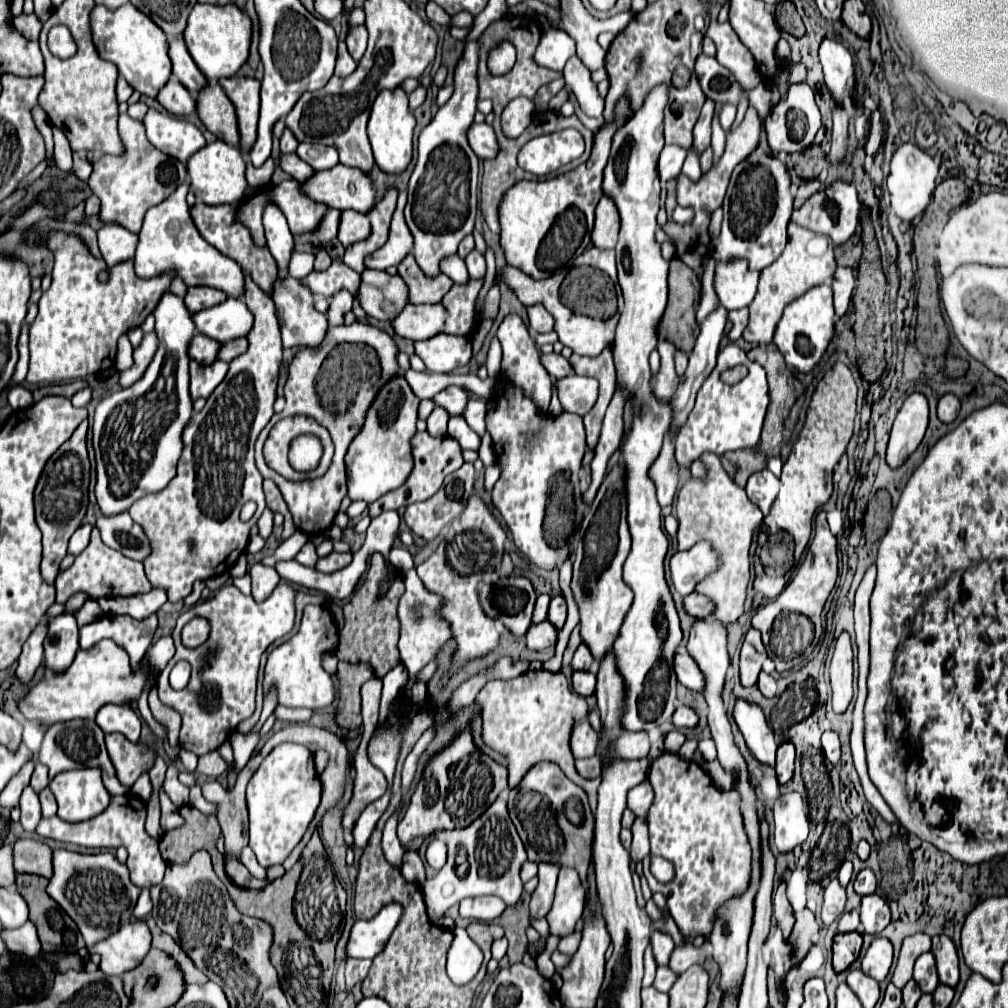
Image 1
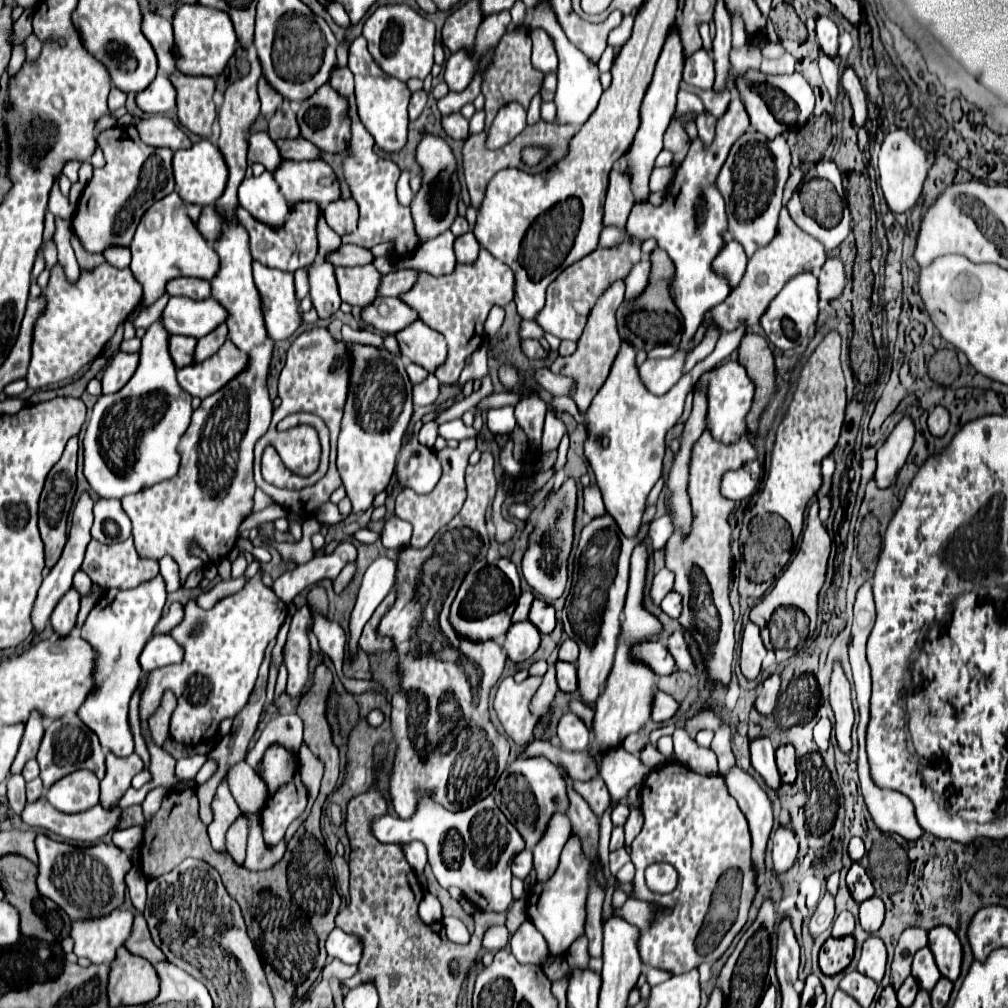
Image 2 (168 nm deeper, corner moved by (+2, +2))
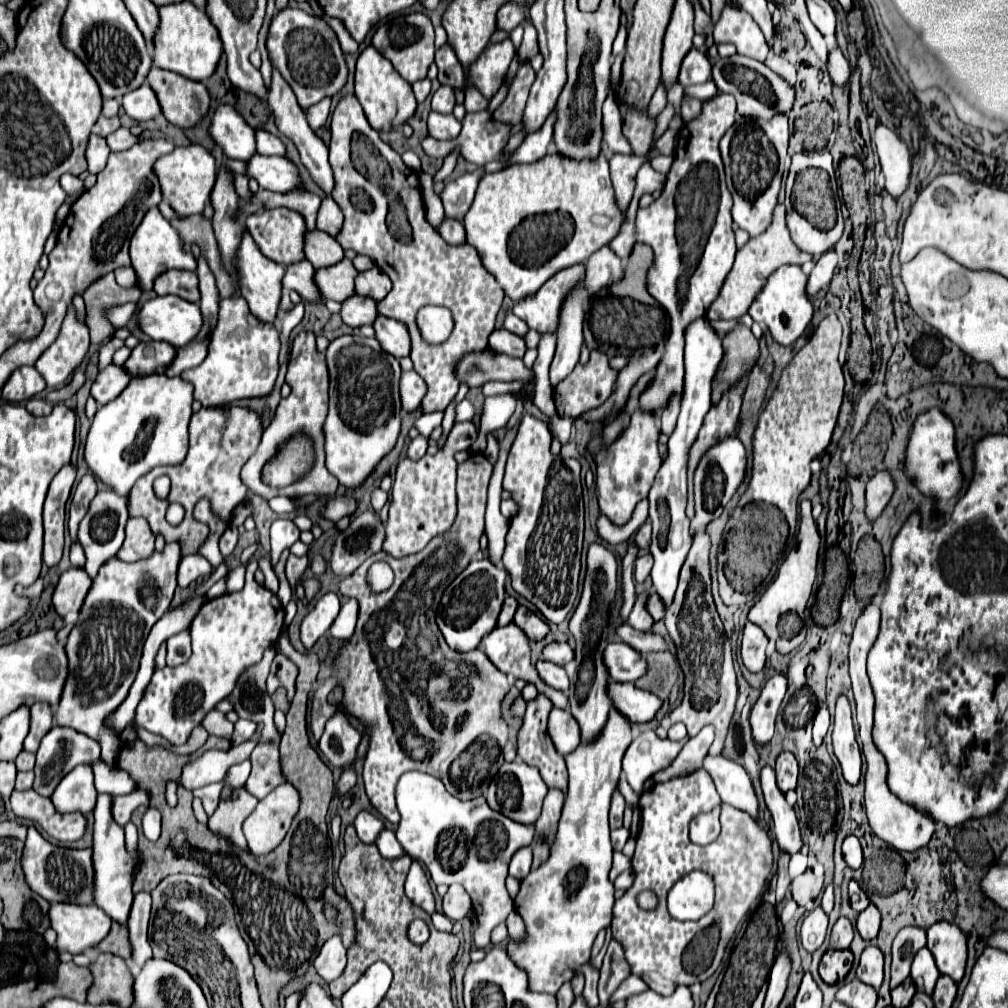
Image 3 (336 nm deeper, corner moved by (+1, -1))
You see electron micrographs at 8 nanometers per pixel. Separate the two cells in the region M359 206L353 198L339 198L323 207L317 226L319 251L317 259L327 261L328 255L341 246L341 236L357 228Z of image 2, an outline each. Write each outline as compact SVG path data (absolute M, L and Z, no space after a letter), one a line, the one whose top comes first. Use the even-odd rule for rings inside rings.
M339 198L323 207L323 218L338 236L345 236L357 228L359 206L353 198Z
M323 217L319 218L317 233L319 246L317 259L327 261L328 255L333 254L333 251L340 248L341 237L328 226L326 219Z

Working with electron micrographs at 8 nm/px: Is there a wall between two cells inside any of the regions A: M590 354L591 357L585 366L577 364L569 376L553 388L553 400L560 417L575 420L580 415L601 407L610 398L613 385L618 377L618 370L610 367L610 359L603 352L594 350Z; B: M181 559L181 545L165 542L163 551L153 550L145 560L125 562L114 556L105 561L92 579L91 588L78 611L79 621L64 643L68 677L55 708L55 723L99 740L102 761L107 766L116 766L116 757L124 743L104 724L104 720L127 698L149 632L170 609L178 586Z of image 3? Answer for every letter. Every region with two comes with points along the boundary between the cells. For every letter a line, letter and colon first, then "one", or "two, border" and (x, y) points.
A: one
B: one

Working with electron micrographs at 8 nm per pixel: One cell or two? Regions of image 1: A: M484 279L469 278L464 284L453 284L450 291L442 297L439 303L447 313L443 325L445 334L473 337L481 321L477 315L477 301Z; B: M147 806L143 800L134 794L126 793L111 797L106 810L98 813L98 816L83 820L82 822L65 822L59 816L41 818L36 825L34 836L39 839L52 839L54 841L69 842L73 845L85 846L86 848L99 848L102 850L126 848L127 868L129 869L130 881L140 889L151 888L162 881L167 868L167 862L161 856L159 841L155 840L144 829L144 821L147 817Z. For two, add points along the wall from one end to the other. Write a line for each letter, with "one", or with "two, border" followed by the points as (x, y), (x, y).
A: one
B: one

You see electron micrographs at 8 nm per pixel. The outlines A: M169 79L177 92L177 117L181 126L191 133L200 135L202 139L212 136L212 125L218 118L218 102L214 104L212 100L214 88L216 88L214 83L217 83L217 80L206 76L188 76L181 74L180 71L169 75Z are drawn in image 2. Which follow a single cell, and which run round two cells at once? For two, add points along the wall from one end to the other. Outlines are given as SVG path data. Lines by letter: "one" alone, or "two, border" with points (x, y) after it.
A: one

